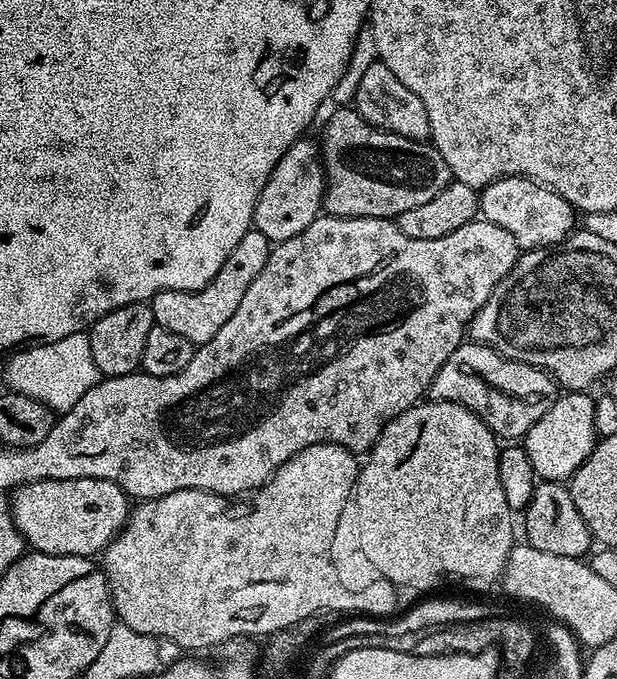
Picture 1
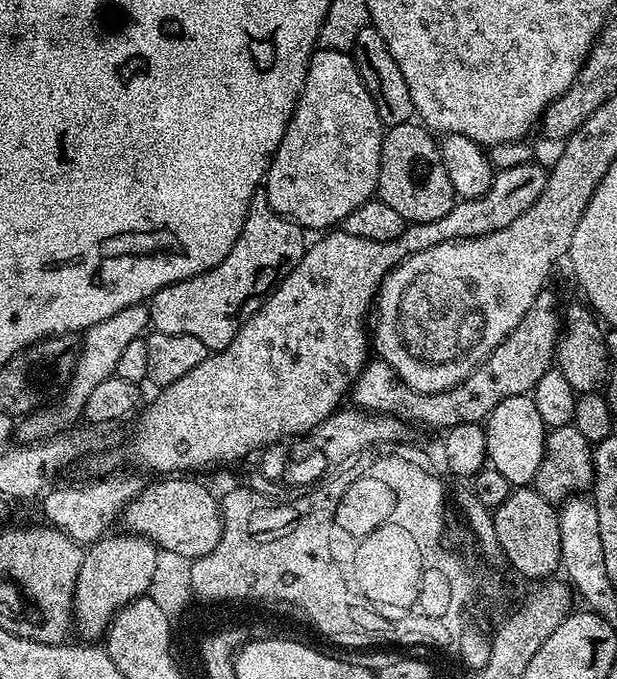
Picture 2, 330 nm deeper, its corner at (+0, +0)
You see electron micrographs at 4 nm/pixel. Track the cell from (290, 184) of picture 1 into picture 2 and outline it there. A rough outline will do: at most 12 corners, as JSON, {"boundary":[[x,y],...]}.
{"boundary":[[313,52],[268,164],[328,230],[376,196],[385,131],[351,55]]}

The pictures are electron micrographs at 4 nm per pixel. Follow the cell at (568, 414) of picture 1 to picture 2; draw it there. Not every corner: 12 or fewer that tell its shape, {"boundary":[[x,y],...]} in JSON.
{"boundary":[[531,395],[498,402],[483,421],[488,464],[528,486],[546,429]]}

